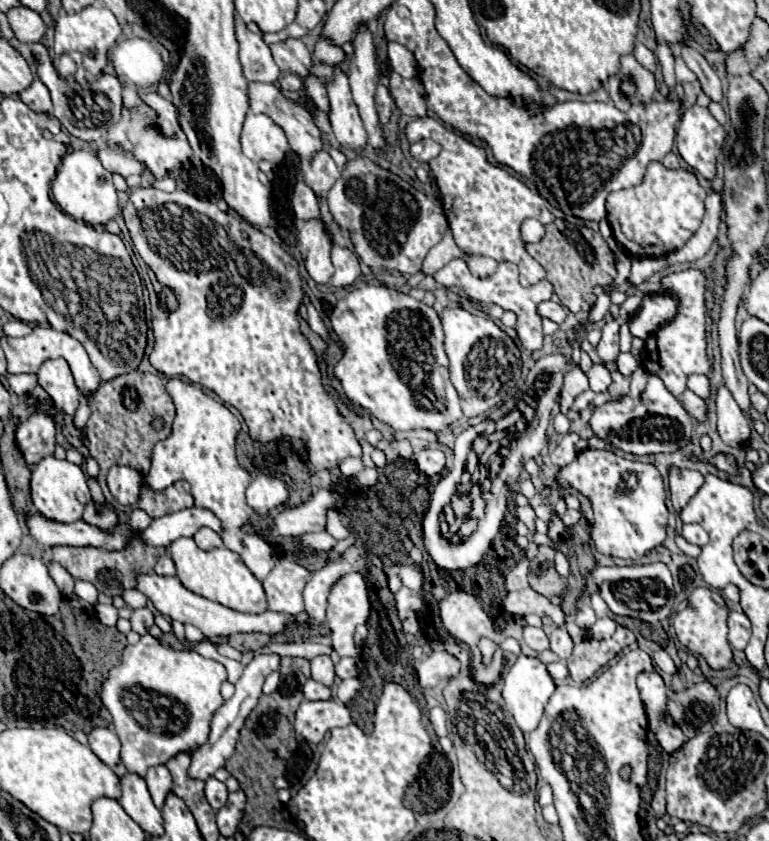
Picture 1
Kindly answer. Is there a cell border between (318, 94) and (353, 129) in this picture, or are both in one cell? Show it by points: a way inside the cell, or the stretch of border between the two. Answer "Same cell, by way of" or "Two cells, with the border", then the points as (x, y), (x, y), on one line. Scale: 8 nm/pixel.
Two cells, with the border (325, 83), (325, 89), (328, 91), (328, 98), (330, 99), (330, 112), (328, 112), (328, 115)

